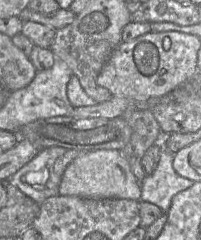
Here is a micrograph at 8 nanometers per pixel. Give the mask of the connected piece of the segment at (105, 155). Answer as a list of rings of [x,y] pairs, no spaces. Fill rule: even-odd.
[[[119,150],[81,152],[65,169],[59,194],[92,199],[120,198],[141,201],[141,183]]]

